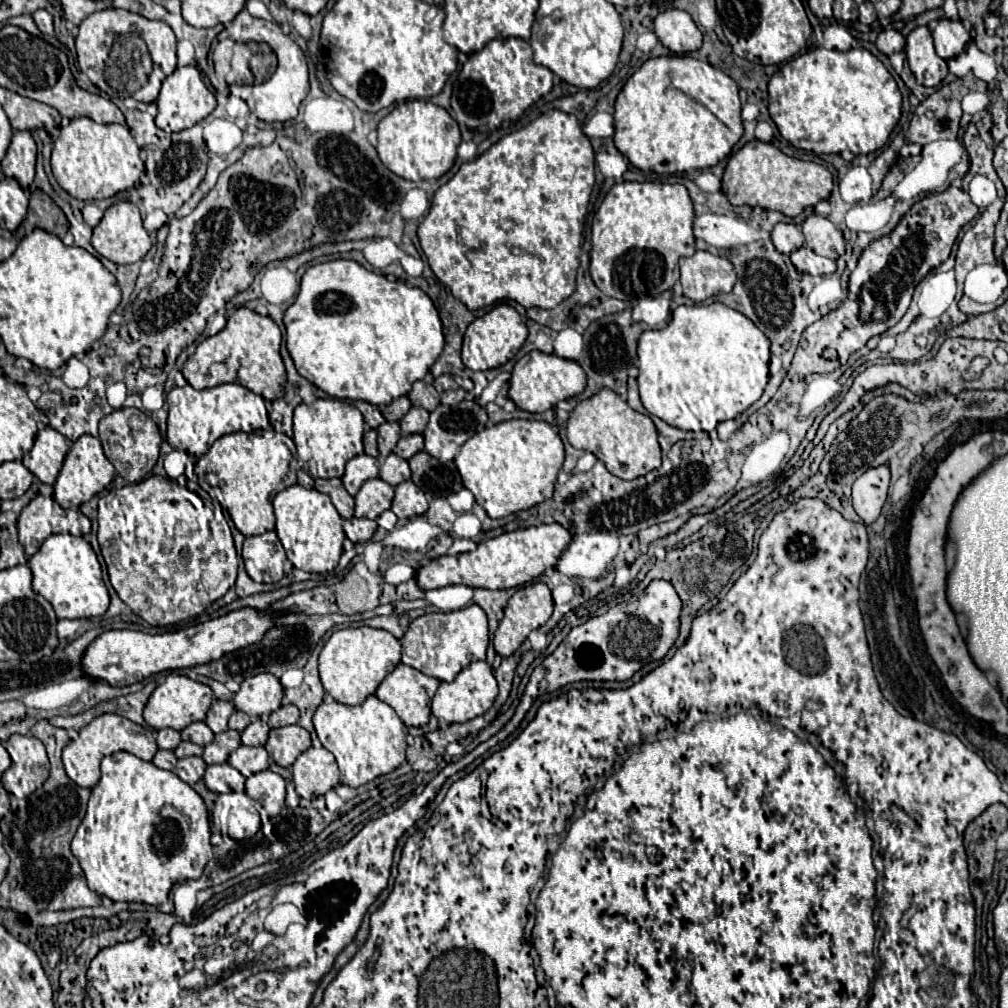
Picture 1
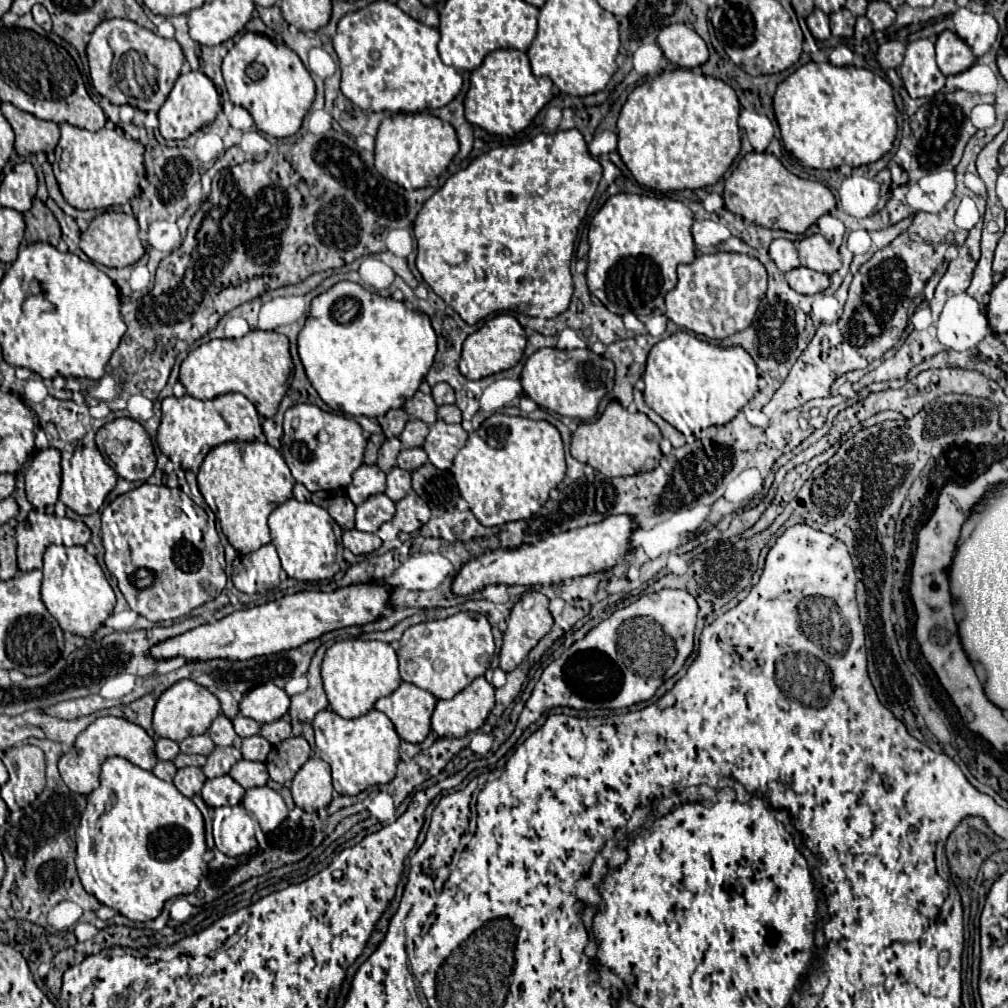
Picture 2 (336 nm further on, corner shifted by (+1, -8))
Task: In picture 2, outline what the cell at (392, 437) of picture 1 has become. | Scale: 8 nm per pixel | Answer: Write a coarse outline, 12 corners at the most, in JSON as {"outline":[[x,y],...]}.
{"outline":[[388,438],[378,452],[378,468],[388,474],[396,466],[398,438]]}

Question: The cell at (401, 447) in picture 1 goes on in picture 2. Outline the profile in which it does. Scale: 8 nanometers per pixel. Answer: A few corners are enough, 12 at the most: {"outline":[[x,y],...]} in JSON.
{"outline":[[422,448],[402,450],[398,466],[414,472],[426,464],[428,456]]}

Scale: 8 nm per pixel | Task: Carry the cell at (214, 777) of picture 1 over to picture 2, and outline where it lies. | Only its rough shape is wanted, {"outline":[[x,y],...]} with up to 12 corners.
{"outline":[[230,776],[204,782],[208,806],[236,806],[244,788]]}

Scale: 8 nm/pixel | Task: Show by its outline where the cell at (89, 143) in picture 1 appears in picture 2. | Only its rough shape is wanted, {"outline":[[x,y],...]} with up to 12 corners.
{"outline":[[60,124],[54,176],[78,210],[126,204],[144,146]]}

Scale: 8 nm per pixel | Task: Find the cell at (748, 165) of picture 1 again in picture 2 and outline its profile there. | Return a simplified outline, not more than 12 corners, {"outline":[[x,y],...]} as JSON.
{"outline":[[746,154],[724,206],[762,228],[804,234],[836,208],[820,182],[774,154]]}

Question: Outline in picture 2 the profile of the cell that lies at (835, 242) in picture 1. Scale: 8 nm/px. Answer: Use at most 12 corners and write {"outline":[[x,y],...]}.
{"outline":[[824,236],[798,242],[802,266],[834,274],[840,254]]}

